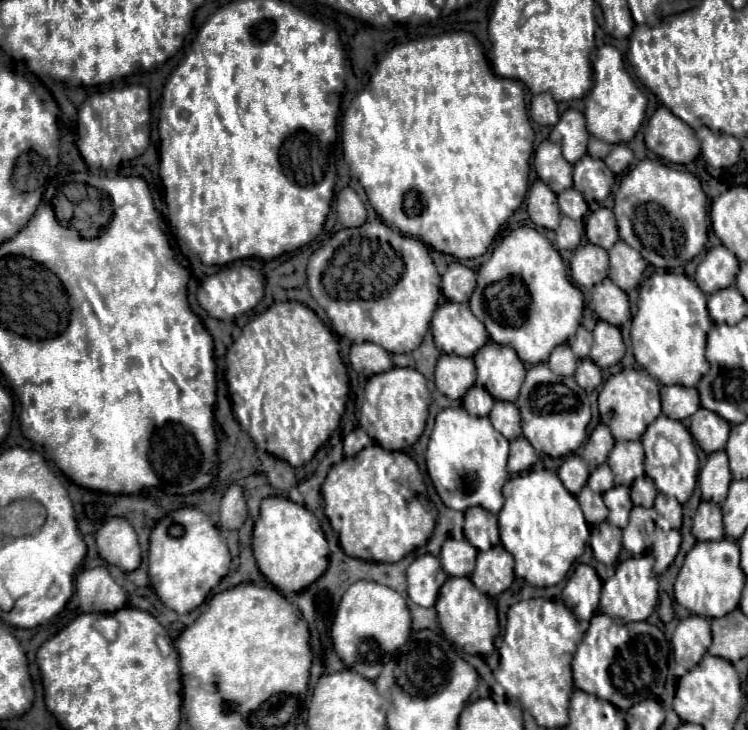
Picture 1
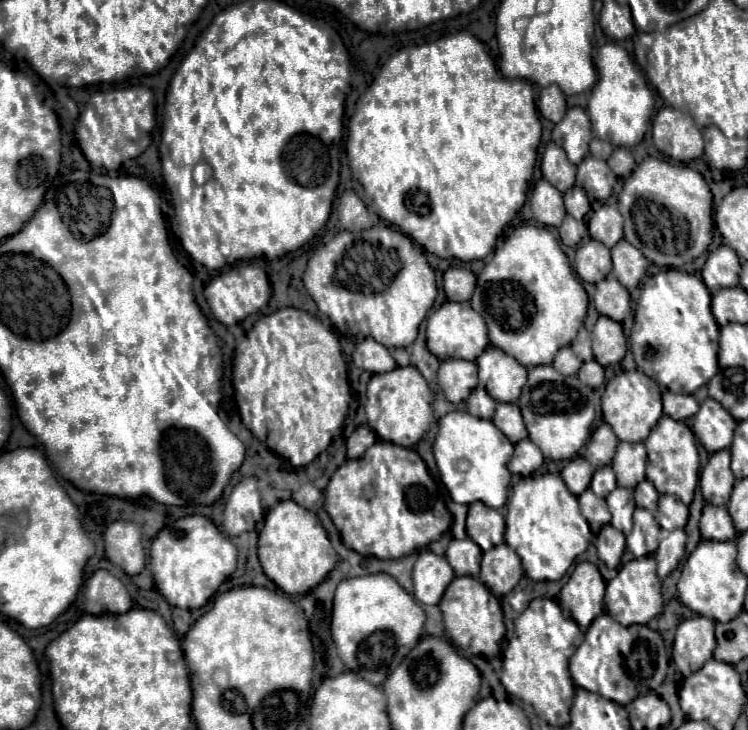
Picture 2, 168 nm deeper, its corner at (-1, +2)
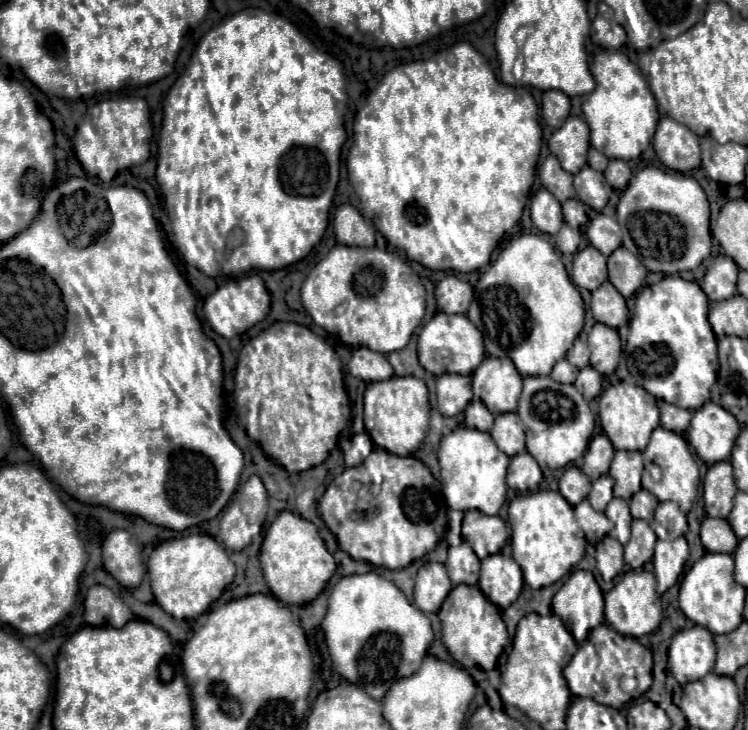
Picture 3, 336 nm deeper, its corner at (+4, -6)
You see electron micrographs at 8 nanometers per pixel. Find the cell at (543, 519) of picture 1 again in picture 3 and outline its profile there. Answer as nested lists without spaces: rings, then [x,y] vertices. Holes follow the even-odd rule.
[[[556,491],[516,495],[508,507],[508,523],[512,527],[512,557],[532,589],[542,589],[560,581],[584,555],[586,539],[576,527],[572,505]]]

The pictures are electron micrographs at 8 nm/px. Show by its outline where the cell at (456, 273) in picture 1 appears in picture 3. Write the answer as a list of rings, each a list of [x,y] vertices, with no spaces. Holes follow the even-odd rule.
[[[448,275],[446,279],[442,279],[438,285],[436,285],[436,301],[438,301],[438,307],[452,315],[452,313],[466,313],[468,307],[470,307],[470,301],[472,301],[472,287],[470,283],[454,277],[454,275]]]

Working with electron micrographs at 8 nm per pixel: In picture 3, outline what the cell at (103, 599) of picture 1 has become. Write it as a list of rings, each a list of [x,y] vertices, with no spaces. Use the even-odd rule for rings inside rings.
[[[92,585],[84,599],[84,621],[88,625],[100,627],[124,627],[128,619],[134,619],[132,611],[124,605],[124,601],[106,585]]]

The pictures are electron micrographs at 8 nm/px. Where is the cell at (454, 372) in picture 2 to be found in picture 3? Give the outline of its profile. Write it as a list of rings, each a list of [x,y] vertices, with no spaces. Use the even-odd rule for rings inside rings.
[[[444,373],[436,377],[436,397],[438,397],[438,411],[442,415],[446,417],[458,415],[472,399],[470,375]]]

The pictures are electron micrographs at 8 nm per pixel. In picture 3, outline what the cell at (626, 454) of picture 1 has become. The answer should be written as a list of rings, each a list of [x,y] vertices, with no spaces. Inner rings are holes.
[[[616,451],[610,471],[614,479],[614,497],[630,499],[636,491],[640,491],[640,475],[642,475],[642,453],[638,451]]]

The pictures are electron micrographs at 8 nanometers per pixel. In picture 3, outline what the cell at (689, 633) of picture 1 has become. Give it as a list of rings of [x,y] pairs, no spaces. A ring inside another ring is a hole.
[[[694,625],[690,629],[682,629],[672,637],[668,649],[668,669],[676,677],[680,685],[702,679],[712,671],[716,661],[714,635]]]

